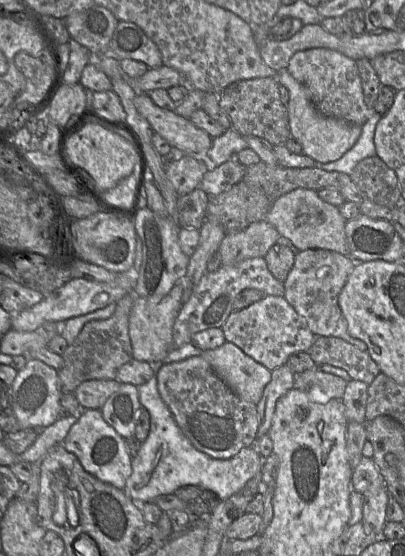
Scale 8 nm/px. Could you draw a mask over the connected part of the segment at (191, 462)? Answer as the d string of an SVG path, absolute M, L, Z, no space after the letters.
M191 343L184 344L181 347L178 347L178 348L173 348L161 363L151 364L151 365L155 366L155 373L150 378L150 380L147 381L146 383L140 385L140 386L137 386L140 404L141 404L142 407L144 407L145 409L148 410L149 415L150 415L150 431L149 431L148 437L142 442L140 450L138 451L137 455L134 458L132 458L132 460L131 460L132 473L129 476L129 478L127 479L124 491L132 499L132 501L137 502L138 504L153 502L154 499L156 499L157 497L159 497L161 495L174 494L174 492L178 488L180 488L182 486L186 486L186 485L194 485L194 486L200 487L203 490L212 491L217 495L217 497L220 500L225 500L225 499L228 499L229 497L231 497L232 495L234 495L234 494L240 492L241 490L243 490L243 488L246 486L247 482L250 479L254 478L258 474L262 474L264 457L262 457L262 455L260 455L260 453L255 449L254 445L253 445L253 447L243 448L242 450L240 450L240 452L238 454L236 454L234 457L229 458L229 459L212 458L211 456L209 456L209 455L199 451L198 449L196 449L193 446L193 444L190 442L190 440L184 435L184 433L178 427L178 425L176 424L176 422L175 422L175 420L172 416L172 413L170 412L169 408L167 407L167 405L162 400L162 398L161 398L161 396L158 392L158 386L157 386L157 372L158 372L159 368L164 364L169 364L169 363L172 363L172 362L178 362L178 361L181 361L181 360L184 360L184 359L187 359L187 358L190 358L190 357L193 357L193 356L201 355L201 352L202 351L200 349L198 349L197 347L195 347Z

